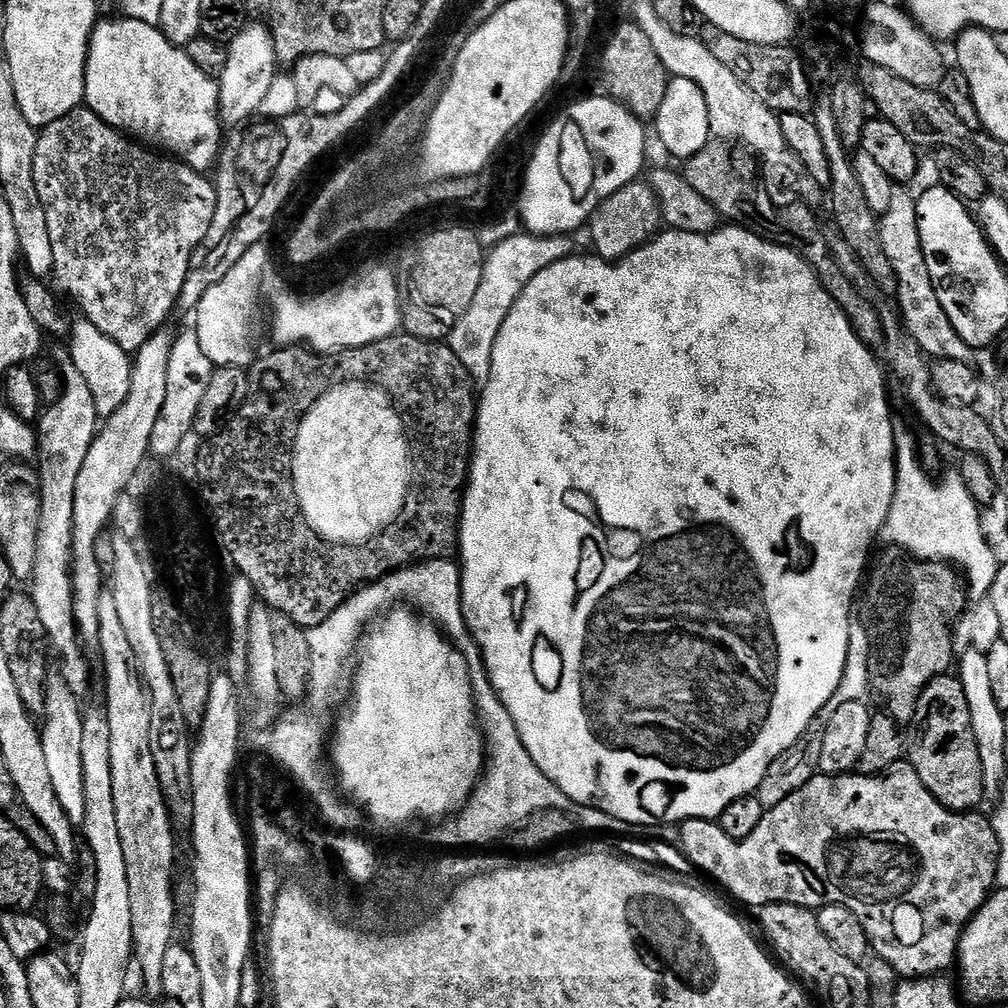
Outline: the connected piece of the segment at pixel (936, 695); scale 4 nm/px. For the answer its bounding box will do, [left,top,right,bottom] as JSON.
[910,675,986,814]

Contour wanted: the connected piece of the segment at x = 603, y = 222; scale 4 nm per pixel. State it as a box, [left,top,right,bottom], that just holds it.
[590,182,662,262]

